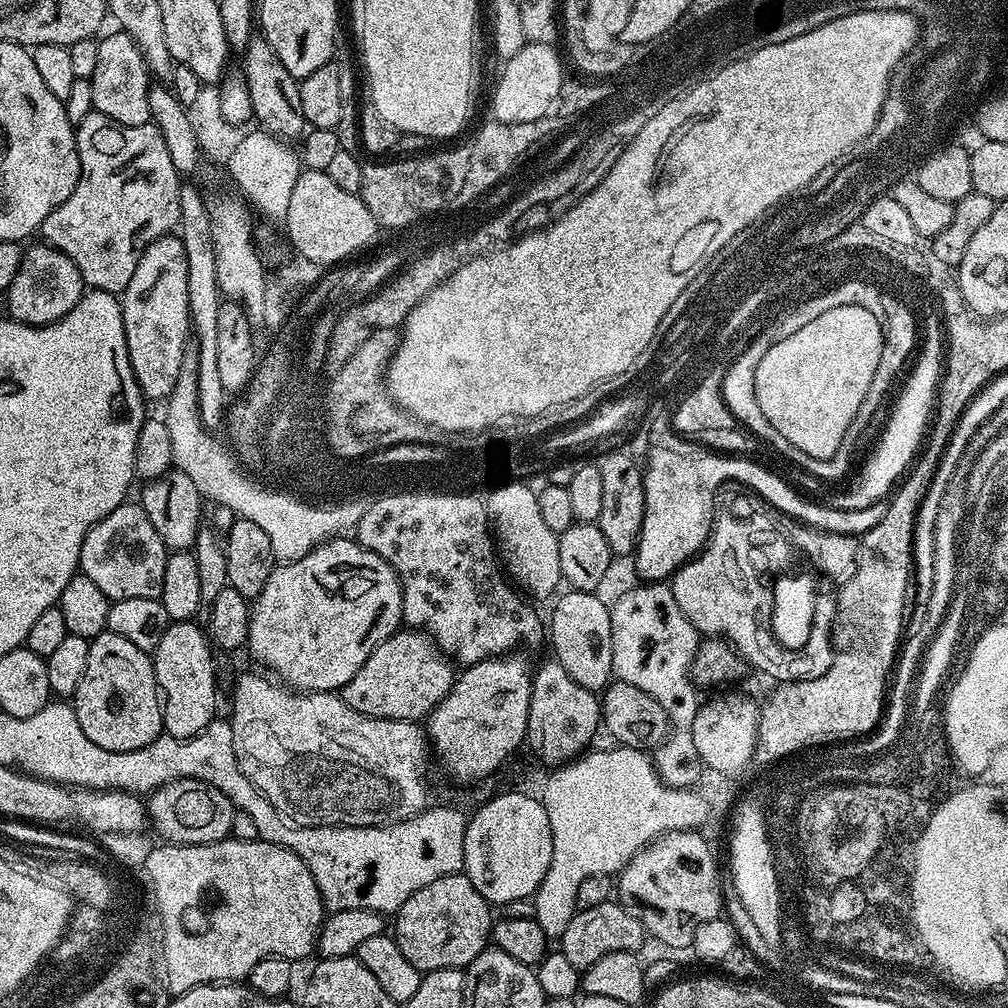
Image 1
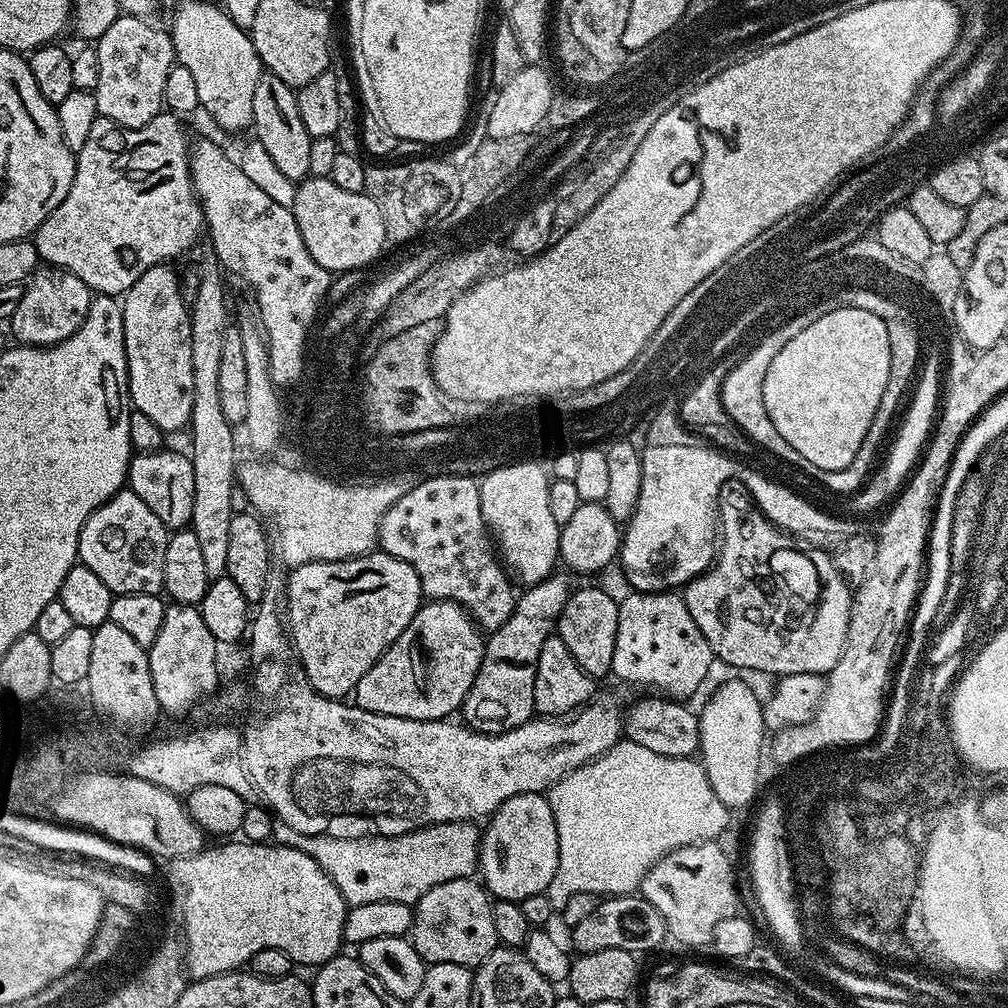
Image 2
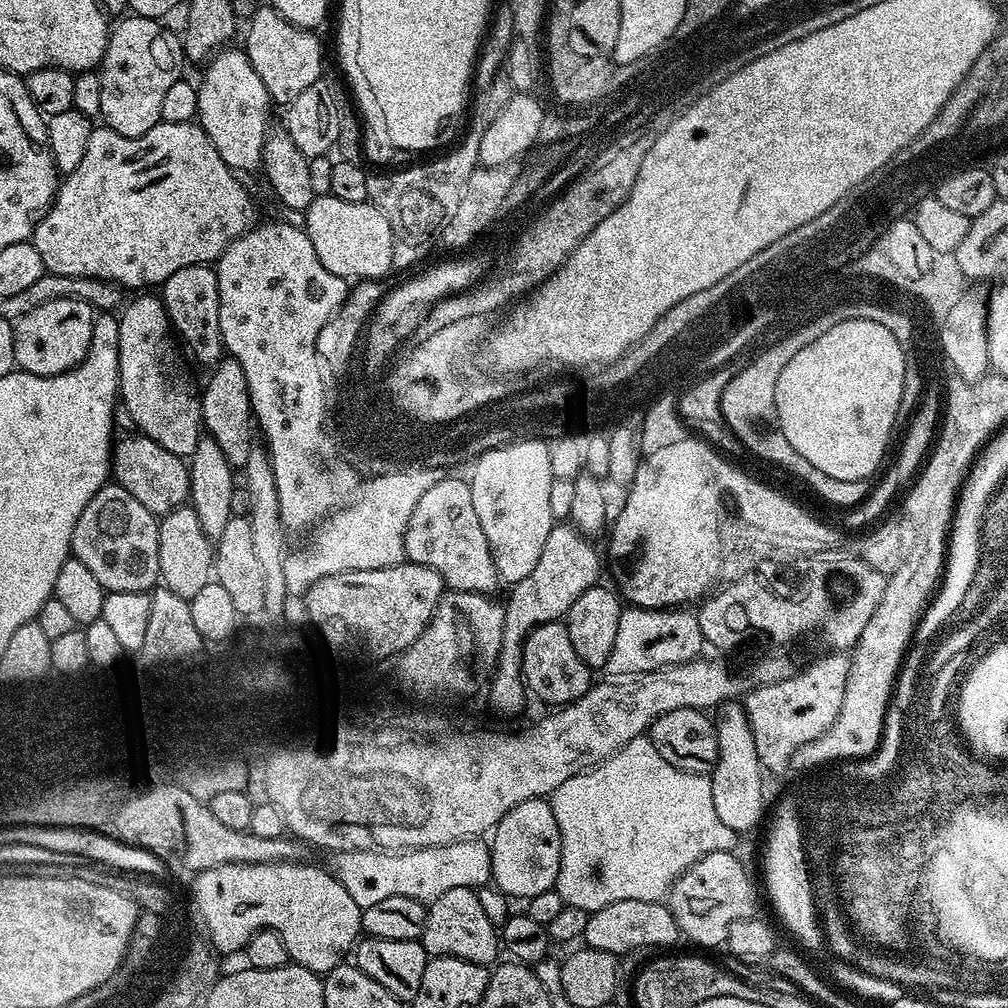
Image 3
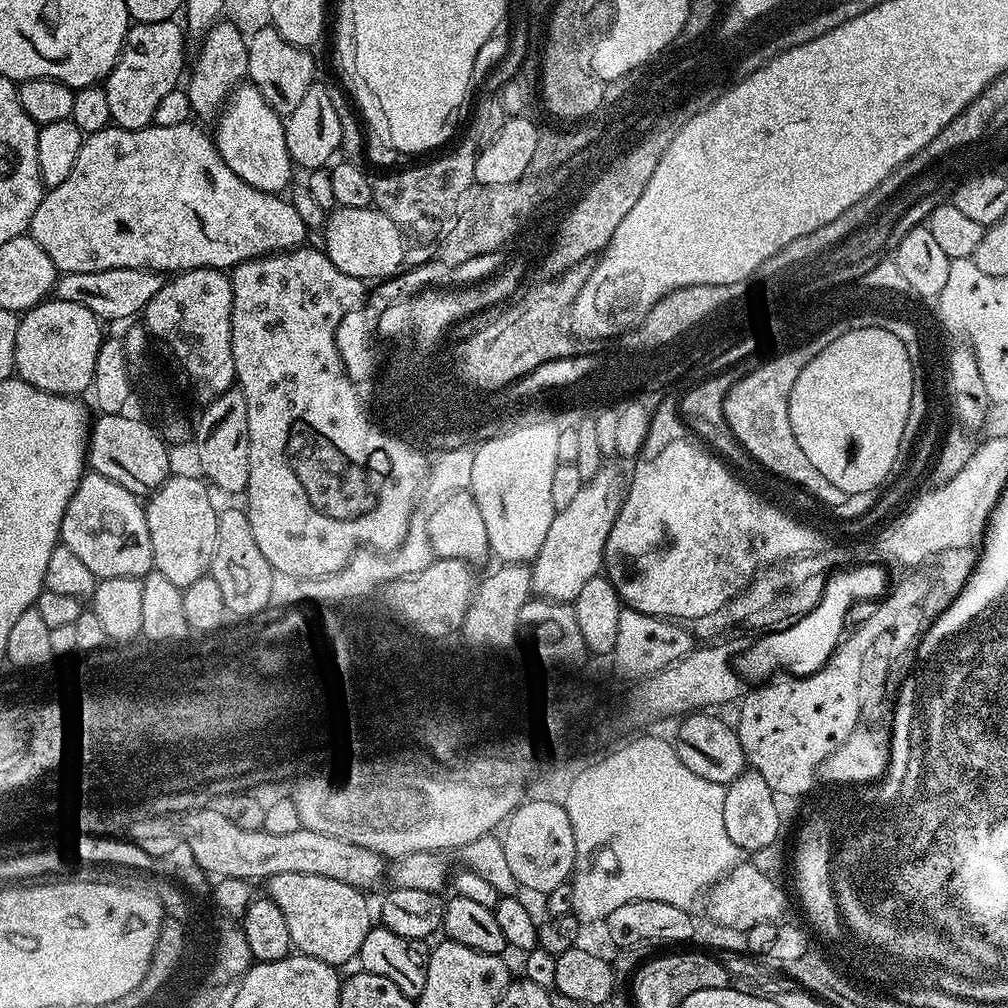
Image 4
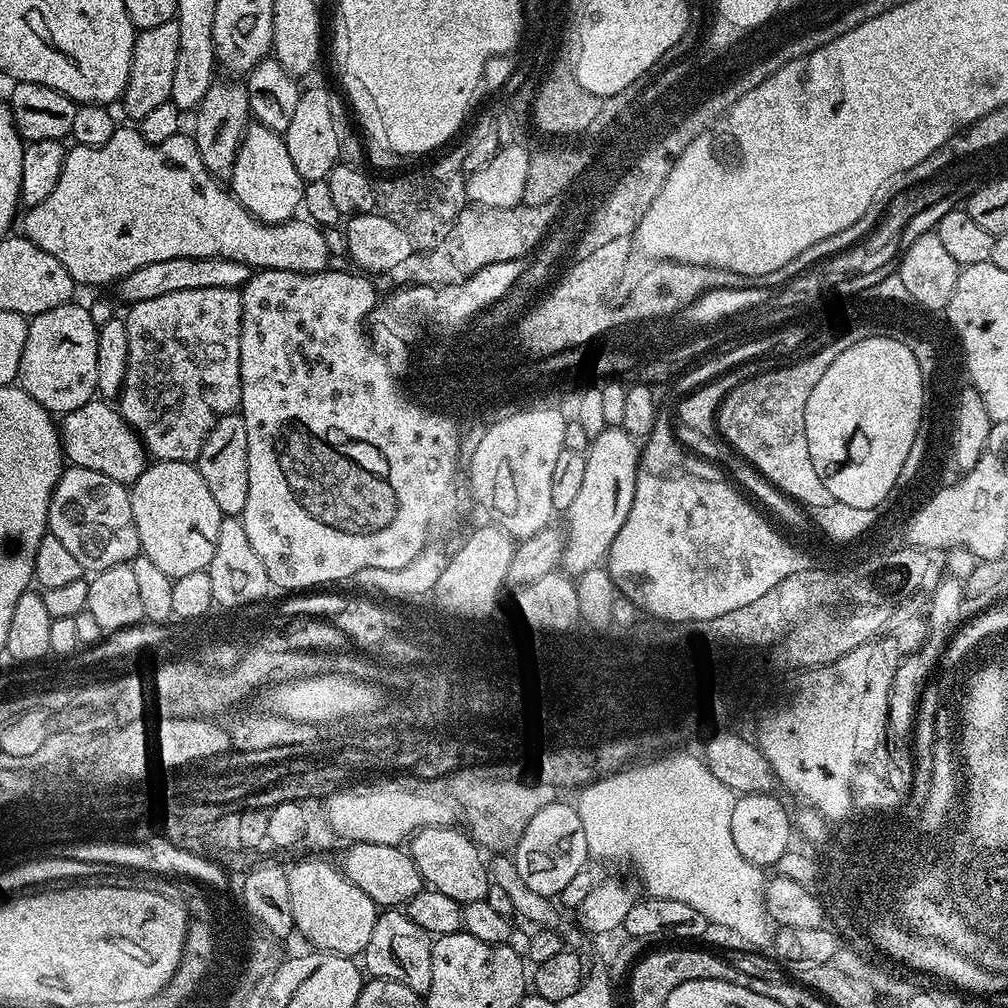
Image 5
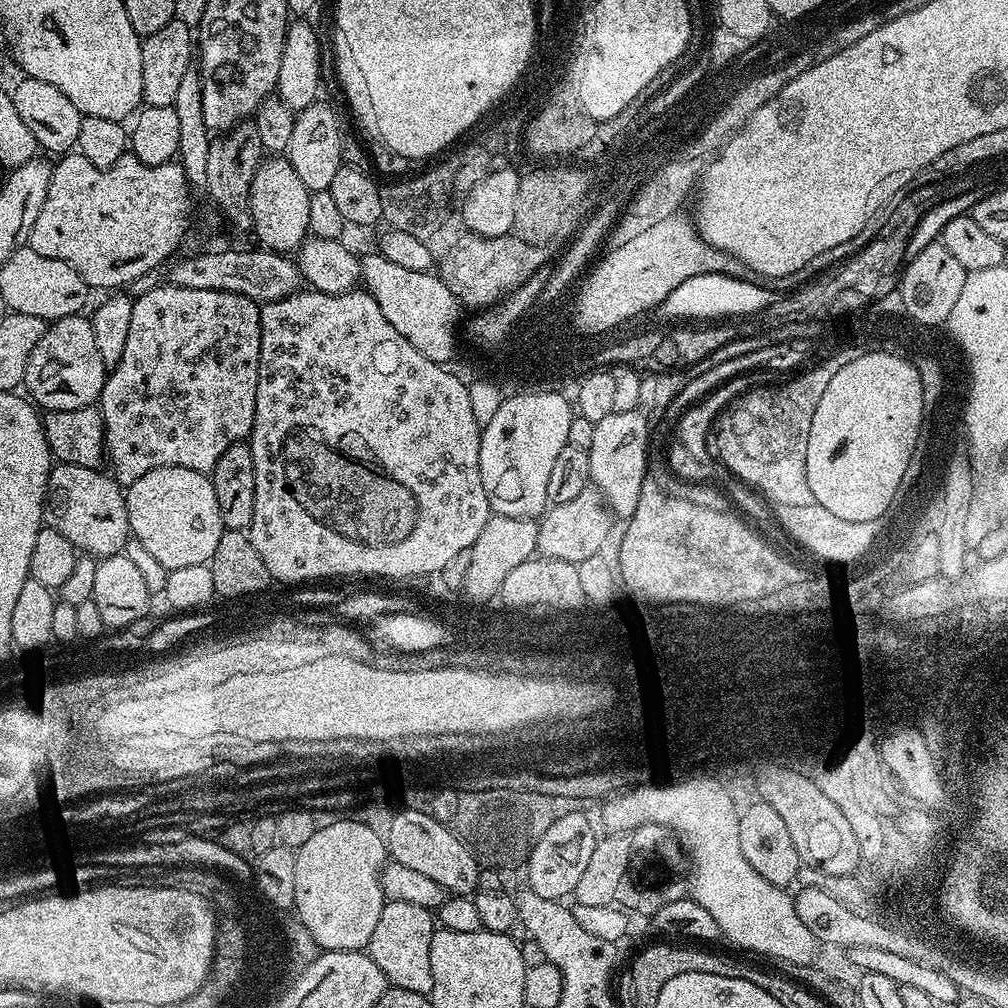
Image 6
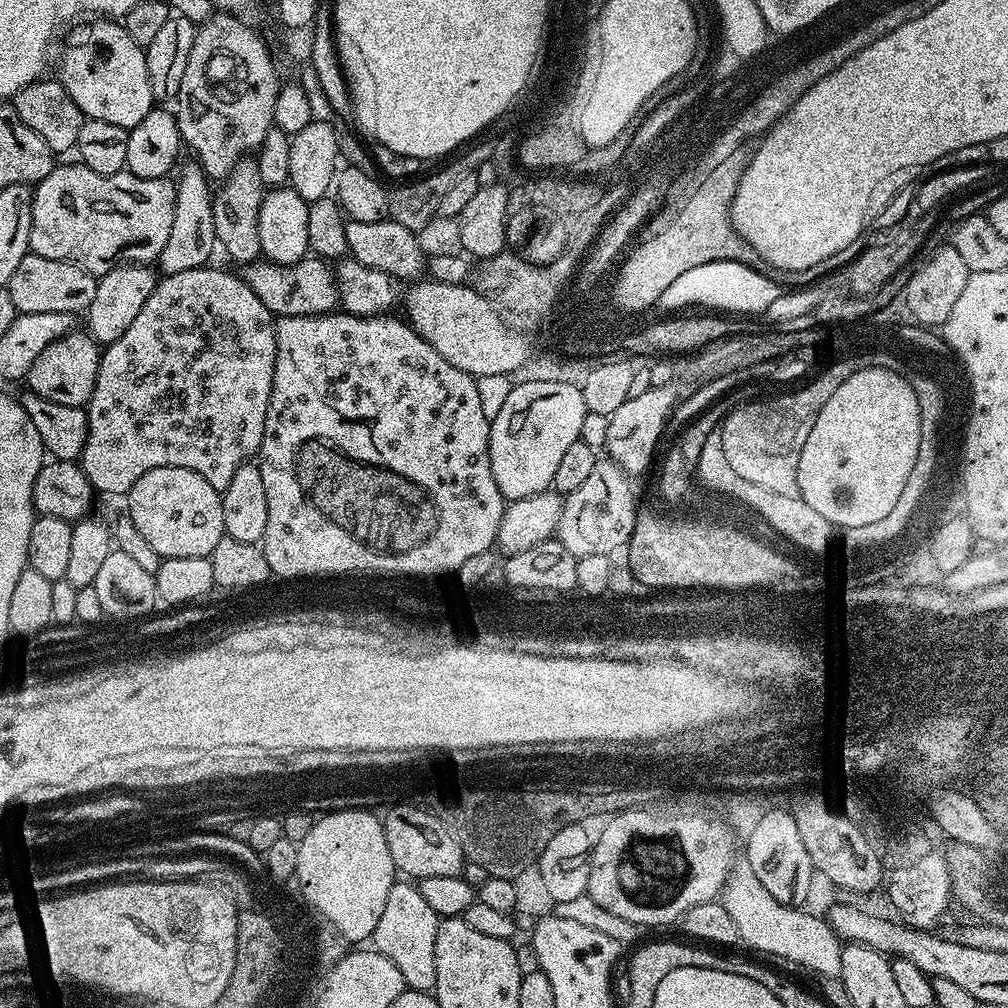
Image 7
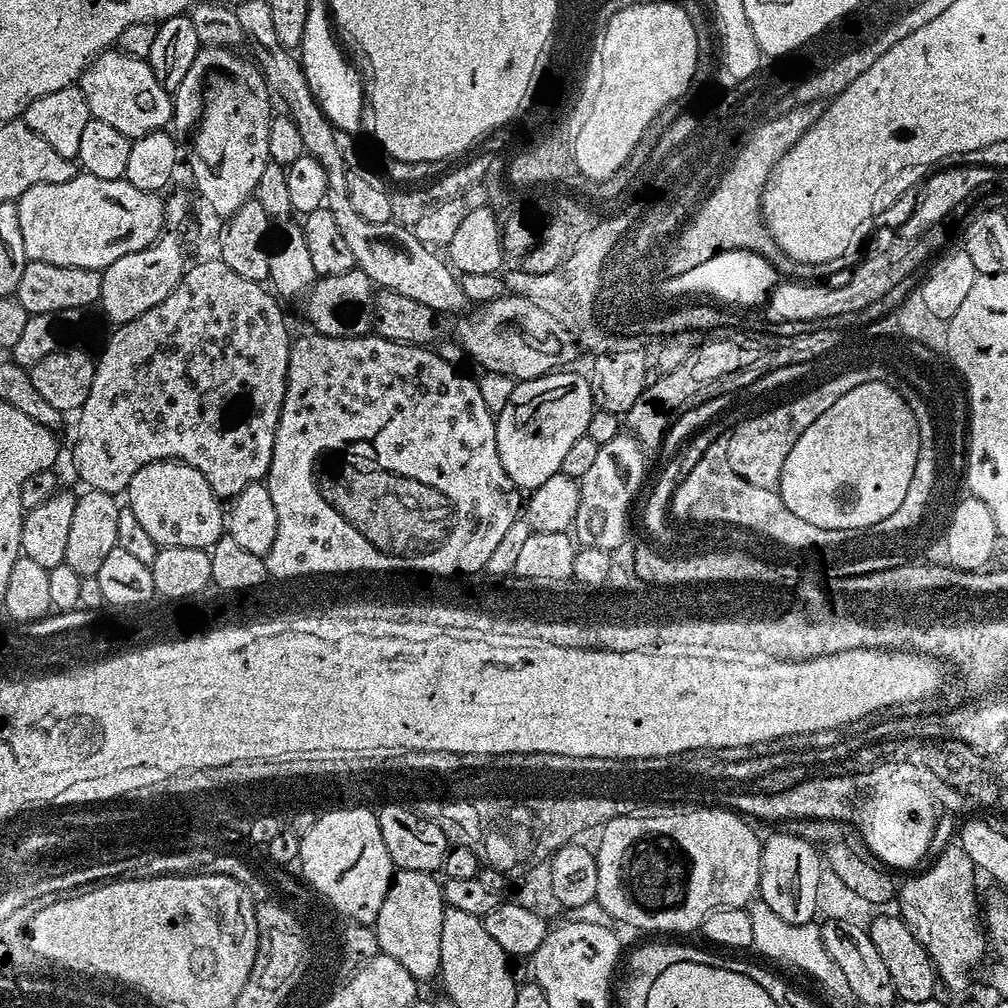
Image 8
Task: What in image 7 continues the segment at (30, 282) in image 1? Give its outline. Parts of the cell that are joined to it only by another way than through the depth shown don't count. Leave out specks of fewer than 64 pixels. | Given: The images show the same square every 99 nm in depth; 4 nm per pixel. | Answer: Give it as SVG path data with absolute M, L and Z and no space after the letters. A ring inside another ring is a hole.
M73 330L67 332L62 338L50 342L38 358L34 358L34 366L30 366L26 377L35 395L46 398L50 402L62 402L62 406L74 406L75 408L87 405L92 397L94 382L98 378L98 366L102 348L97 344L87 331Z

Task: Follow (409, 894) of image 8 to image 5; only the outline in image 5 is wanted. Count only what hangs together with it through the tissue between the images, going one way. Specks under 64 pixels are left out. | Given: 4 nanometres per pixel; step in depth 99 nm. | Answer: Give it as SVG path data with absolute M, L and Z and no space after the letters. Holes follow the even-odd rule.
M381 911L374 922L374 931L370 933L370 942L366 942L362 953L363 971L369 977L402 982L402 986L410 986L410 990L427 994L430 978L434 978L432 941L429 932L408 917L407 911Z

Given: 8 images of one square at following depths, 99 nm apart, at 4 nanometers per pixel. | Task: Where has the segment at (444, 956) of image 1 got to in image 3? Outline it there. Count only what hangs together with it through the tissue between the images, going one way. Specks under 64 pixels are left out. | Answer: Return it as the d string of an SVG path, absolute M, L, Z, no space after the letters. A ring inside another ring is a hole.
M473 889L446 890L446 894L431 901L427 909L426 930L419 941L429 957L457 956L475 964L488 966L497 959L495 956L502 952L497 925L492 924L490 918L486 918L486 913L482 911L482 902L478 902Z

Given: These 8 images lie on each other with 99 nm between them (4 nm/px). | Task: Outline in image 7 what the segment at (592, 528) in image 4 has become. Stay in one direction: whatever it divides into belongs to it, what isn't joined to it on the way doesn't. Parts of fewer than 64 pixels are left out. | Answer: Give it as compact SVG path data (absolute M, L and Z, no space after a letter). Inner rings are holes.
M675 383L658 385L649 388L646 394L639 395L638 398L628 397L622 402L622 406L608 417L610 430L606 434L607 455L622 471L627 472L629 477L636 478L651 466L652 455L656 452L656 443L664 432L664 426L669 423L669 416L677 403Z

